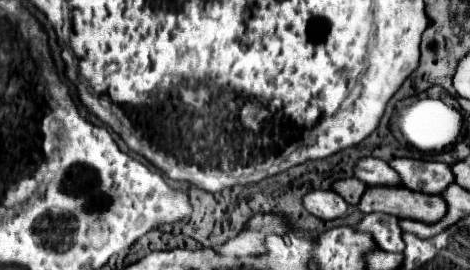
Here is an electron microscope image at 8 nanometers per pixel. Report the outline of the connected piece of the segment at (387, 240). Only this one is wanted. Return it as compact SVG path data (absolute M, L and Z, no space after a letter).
M368 213L358 225L354 225L354 229L360 233L368 233L376 247L382 251L400 253L404 249L402 229L398 227L398 219L394 215Z

